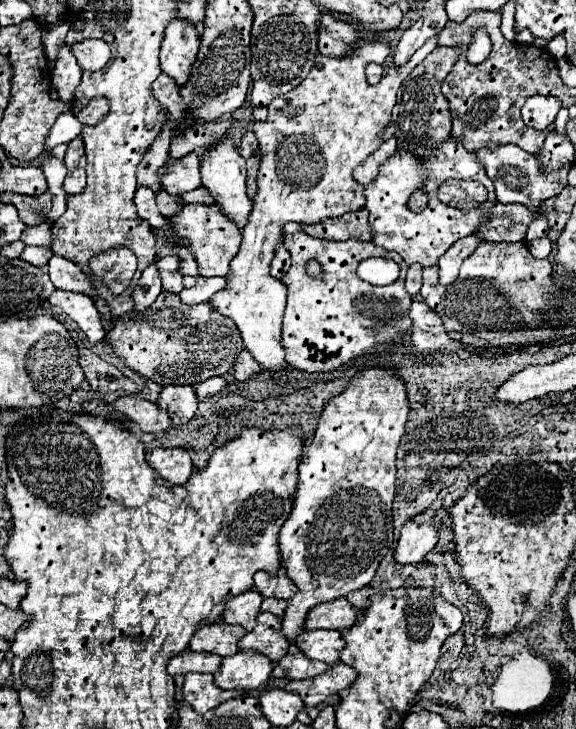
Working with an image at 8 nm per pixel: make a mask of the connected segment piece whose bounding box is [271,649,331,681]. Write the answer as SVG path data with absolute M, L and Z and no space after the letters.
M293 649L289 651L283 659L279 659L273 667L273 677L285 677L285 679L307 679L307 677L315 677L321 675L325 669L329 669L331 665L325 665L321 661L309 659L305 657L301 651Z

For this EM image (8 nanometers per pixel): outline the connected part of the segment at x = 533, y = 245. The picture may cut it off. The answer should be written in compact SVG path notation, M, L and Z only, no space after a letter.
M547 237L535 239L535 241L529 243L529 251L531 251L531 255L537 257L537 259L547 259L549 253L551 253L551 241L549 241Z

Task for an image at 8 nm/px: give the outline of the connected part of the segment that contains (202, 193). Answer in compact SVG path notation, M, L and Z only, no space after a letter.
M205 187L189 191L189 193L181 195L181 199L185 199L185 203L213 203L213 197L205 191Z

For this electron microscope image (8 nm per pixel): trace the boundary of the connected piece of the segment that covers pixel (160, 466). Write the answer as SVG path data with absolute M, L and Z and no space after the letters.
M153 449L147 461L165 481L173 485L183 485L193 473L191 457L185 449Z

